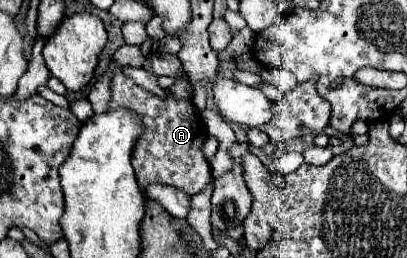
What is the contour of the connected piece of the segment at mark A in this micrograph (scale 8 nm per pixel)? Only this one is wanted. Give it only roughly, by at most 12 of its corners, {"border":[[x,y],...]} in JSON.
{"border":[[117,71],[107,111],[143,121],[141,189],[209,187],[207,129],[191,99],[159,97]]}

